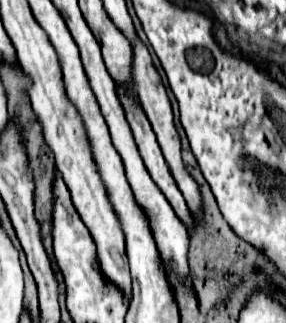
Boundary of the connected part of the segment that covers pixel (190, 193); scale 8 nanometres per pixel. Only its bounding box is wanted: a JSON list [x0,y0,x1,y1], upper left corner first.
[132,39,200,213]

